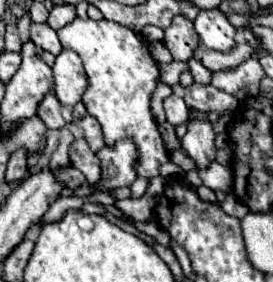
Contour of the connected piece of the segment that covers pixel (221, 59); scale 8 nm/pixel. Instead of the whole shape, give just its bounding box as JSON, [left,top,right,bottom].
[194,43,256,71]

